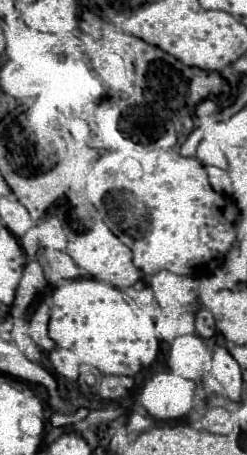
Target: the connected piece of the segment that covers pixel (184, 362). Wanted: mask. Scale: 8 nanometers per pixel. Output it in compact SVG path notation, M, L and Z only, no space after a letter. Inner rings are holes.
M198 335L176 337L170 345L168 367L188 379L196 379L196 377L200 379L206 353L208 353L208 347Z

